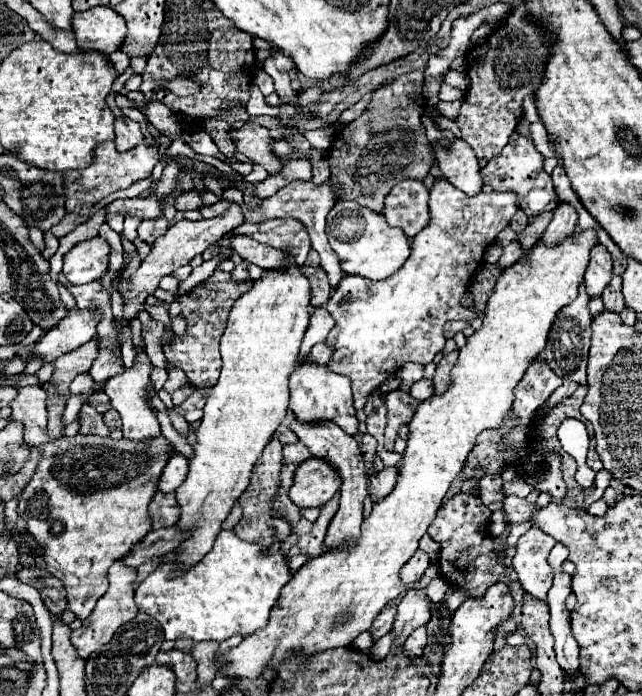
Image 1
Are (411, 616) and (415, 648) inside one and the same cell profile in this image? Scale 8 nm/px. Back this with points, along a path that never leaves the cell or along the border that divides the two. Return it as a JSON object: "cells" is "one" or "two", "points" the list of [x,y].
{"cells":"two","points":[[403,646],[405,644],[405,641],[407,640],[407,637],[412,632],[414,632],[415,629],[418,629],[422,626],[426,626]]}

